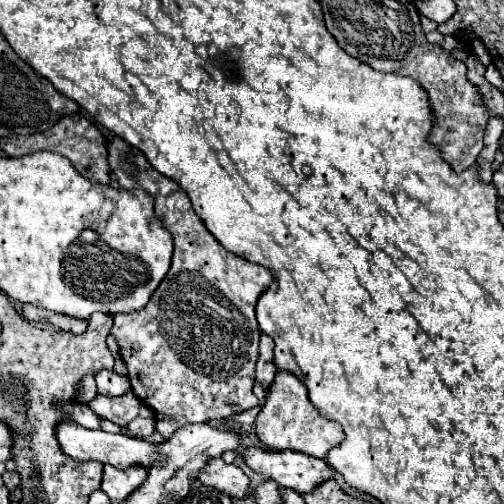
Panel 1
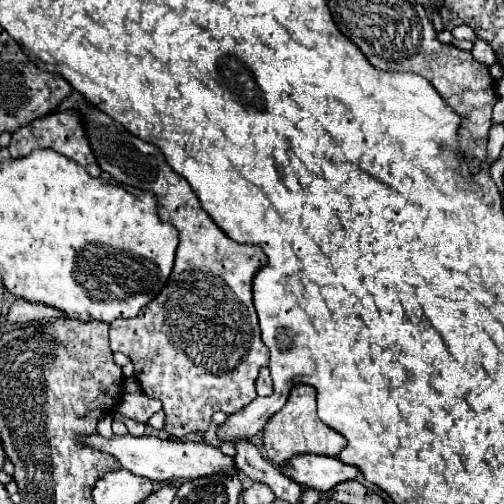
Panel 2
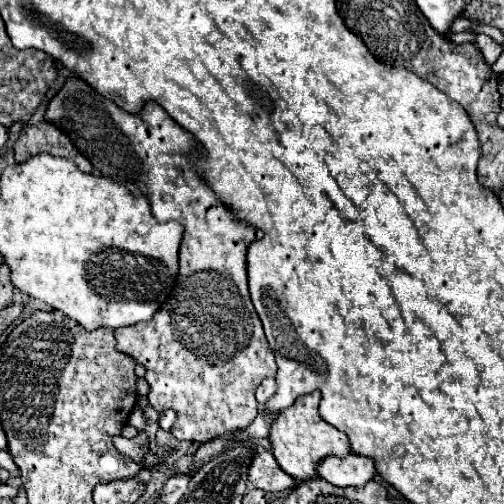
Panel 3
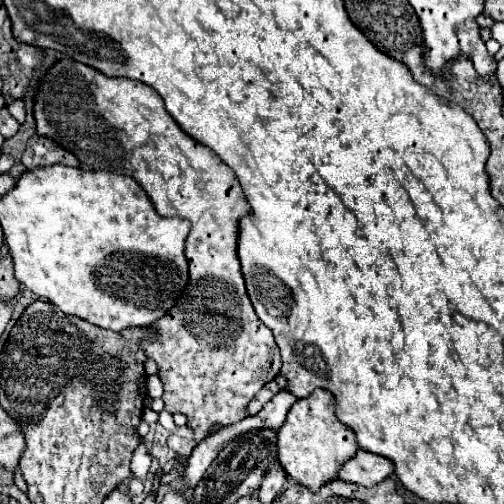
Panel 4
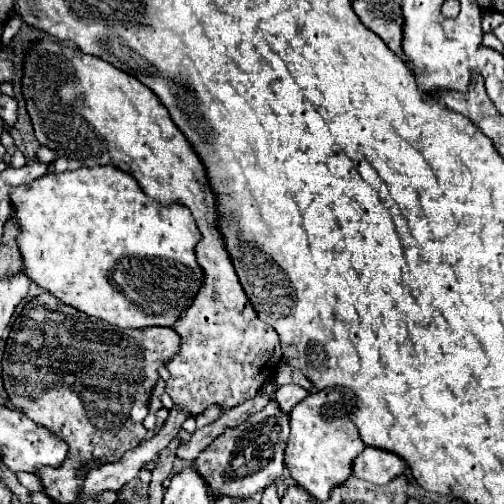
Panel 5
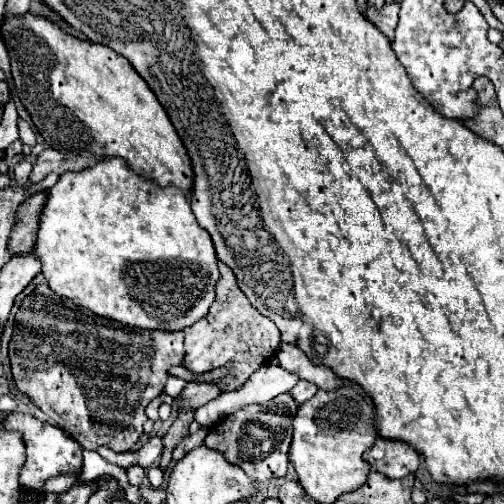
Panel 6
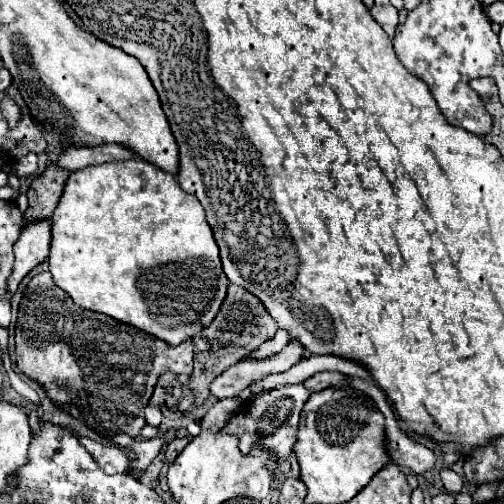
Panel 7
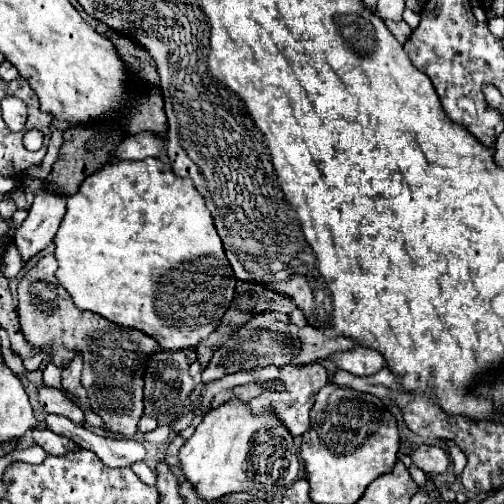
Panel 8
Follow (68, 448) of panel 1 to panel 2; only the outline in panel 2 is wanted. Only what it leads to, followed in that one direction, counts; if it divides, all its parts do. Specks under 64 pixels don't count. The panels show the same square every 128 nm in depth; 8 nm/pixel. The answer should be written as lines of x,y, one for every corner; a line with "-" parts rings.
88,434
88,436
78,436
78,444
106,452
114,456
120,466
136,476
144,476
156,482
168,482
172,478
184,478
184,480
196,480
212,474
224,474
224,476
234,476
238,472
236,464
232,458
224,456
218,448
204,444
204,442
184,442
176,438
162,440
158,436
140,436
134,438
130,434
126,436
112,436
112,438
102,438
98,434

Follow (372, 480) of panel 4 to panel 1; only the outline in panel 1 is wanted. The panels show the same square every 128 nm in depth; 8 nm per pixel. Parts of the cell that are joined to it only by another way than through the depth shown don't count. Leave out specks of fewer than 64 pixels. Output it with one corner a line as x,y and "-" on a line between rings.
250,446
242,452
242,458
256,474
300,494
312,492
320,480
328,480
332,476
332,468
328,468
324,460
300,452
270,452

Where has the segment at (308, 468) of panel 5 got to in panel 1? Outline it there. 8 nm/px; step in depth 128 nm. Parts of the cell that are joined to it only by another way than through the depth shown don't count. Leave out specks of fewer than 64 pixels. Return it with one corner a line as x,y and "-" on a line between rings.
278,372
266,390
266,402
254,422
256,434
270,450
292,450
314,458
326,458
328,450
334,448
344,432
338,422
324,418
308,400
306,386
290,372

